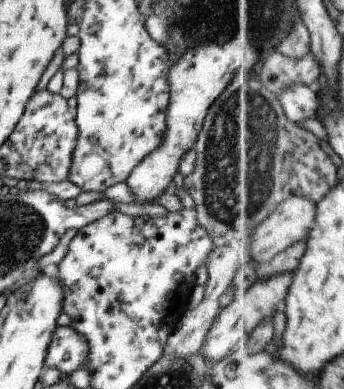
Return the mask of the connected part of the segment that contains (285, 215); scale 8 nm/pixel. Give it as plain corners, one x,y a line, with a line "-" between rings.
296,195
288,199
269,219
266,219
255,231
253,243
254,266
265,263
273,263
278,255
281,255
295,243
310,239
310,232
315,229
318,222
318,203
311,201
309,197

